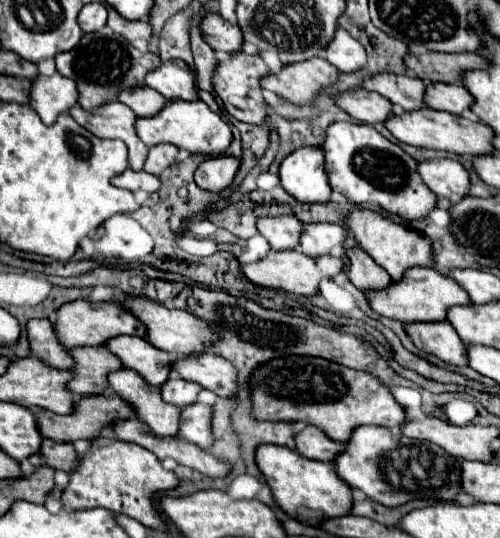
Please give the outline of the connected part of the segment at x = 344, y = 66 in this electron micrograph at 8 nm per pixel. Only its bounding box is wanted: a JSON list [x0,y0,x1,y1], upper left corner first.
[326,28,366,72]

